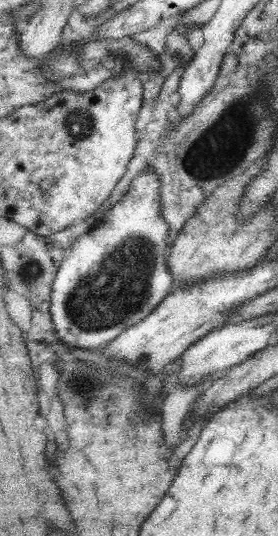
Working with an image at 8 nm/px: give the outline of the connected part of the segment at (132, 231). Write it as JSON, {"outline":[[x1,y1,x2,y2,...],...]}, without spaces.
{"outline":[[145,168,143,174,133,178,130,191,103,214,93,229,75,239,57,265,50,289,48,311,52,331,65,348,95,349,103,343,107,344,127,326,140,322,172,291,173,279,166,266,170,248,167,245,169,230,160,216,158,180,153,168]]}

